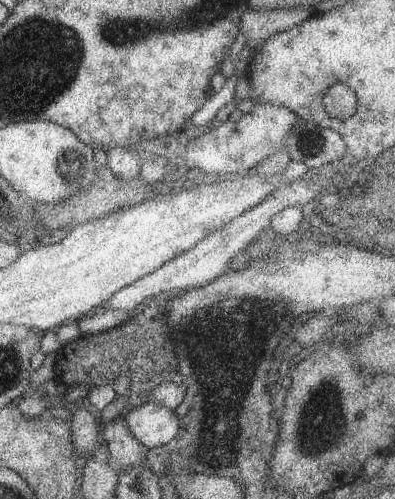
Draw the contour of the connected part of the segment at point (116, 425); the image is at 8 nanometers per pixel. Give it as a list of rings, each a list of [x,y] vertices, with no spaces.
[[[122,414],[114,420],[101,423],[101,434],[107,445],[107,454],[119,473],[139,466],[148,451],[148,448],[129,432],[124,418],[125,415]]]

